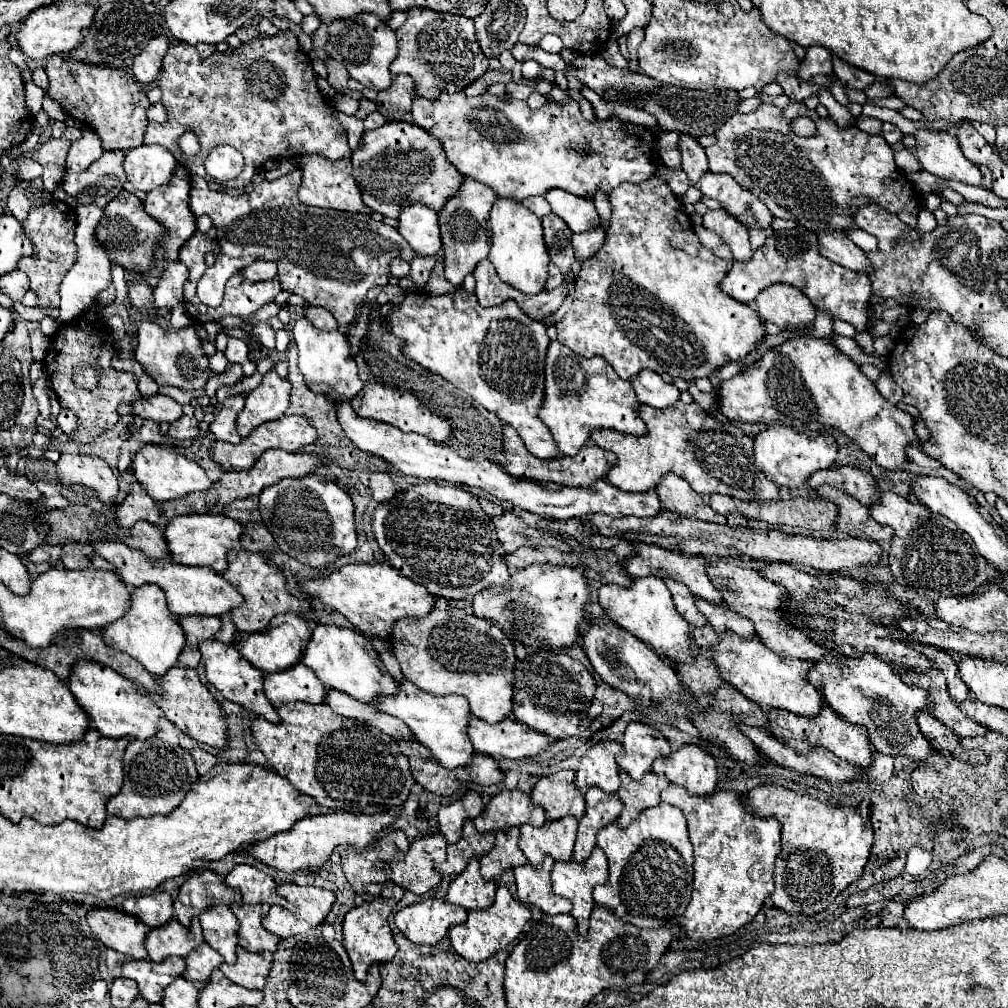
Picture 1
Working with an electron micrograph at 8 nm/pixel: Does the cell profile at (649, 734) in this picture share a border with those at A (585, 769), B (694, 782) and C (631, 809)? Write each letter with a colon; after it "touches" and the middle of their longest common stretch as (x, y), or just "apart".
A: touches (617, 756)
B: touches (659, 757)
C: touches (631, 777)

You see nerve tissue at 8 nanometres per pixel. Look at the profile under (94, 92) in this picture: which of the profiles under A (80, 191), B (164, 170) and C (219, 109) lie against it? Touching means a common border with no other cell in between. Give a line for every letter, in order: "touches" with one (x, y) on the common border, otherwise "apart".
A: touches (115, 149)
B: touches (134, 147)
C: touches (144, 132)

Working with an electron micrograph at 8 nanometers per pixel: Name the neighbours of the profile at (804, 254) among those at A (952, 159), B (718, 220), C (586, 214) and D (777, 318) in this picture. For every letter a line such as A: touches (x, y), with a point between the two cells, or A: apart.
A: apart
B: touches (744, 261)
C: apart
D: touches (788, 285)

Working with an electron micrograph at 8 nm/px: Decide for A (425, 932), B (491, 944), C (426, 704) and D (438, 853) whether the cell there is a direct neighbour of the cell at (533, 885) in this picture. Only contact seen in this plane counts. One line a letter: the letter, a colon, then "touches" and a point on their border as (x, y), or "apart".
A: apart
B: touches (523, 903)
C: apart
D: apart

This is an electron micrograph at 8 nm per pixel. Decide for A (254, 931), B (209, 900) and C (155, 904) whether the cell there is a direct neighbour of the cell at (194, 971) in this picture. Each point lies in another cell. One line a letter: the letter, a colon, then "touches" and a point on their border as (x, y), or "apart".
A: apart
B: apart
C: apart

